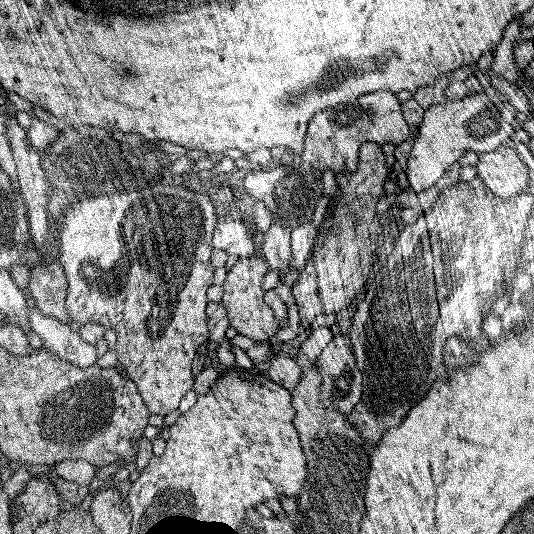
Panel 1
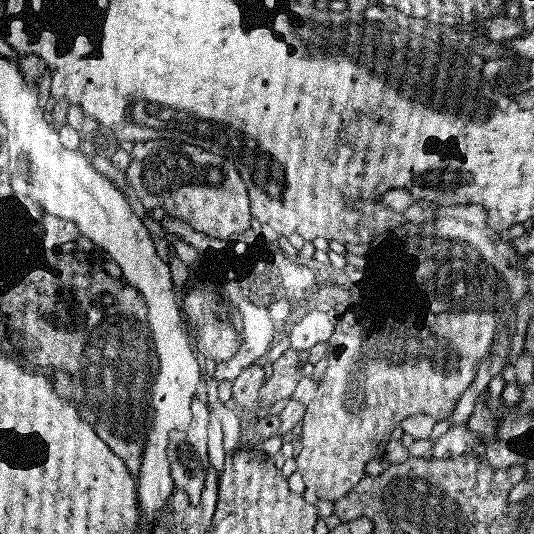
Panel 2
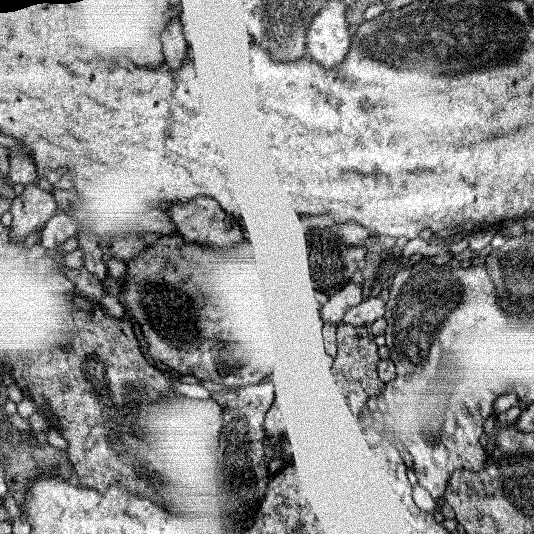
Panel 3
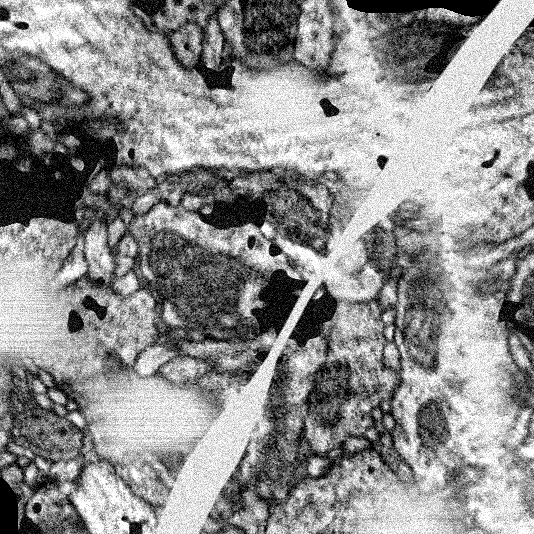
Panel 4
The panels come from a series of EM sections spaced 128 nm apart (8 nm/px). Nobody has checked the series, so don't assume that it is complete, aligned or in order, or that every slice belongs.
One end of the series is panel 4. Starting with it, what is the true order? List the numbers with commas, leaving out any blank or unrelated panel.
4, 3, 1, 2

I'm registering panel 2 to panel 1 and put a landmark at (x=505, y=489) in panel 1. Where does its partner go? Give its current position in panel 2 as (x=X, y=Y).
(x=7, y=503)

